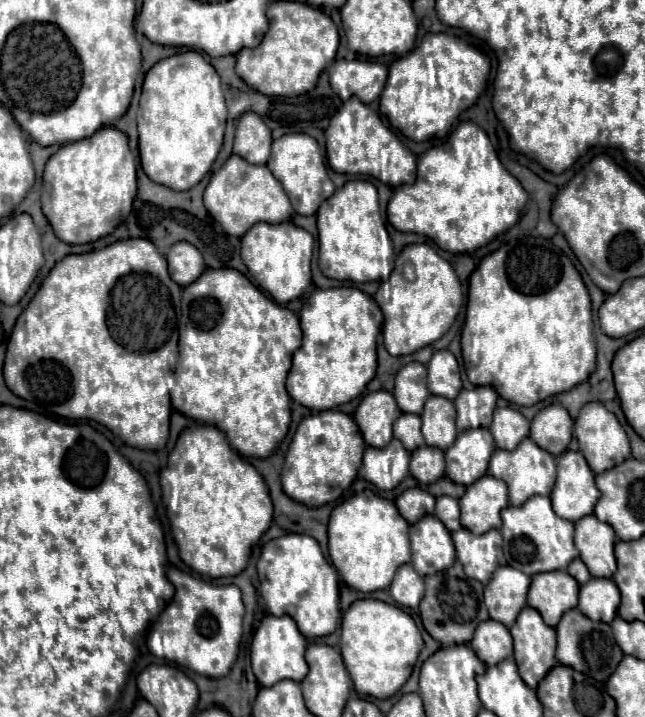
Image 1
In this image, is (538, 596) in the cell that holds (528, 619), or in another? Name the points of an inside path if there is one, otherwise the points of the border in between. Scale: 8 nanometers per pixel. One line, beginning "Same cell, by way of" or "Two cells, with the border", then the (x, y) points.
Two cells, with the border (526, 605), (532, 606), (535, 610), (537, 610), (537, 612), (539, 612), (539, 614), (541, 614), (543, 620), (549, 626), (555, 628)

